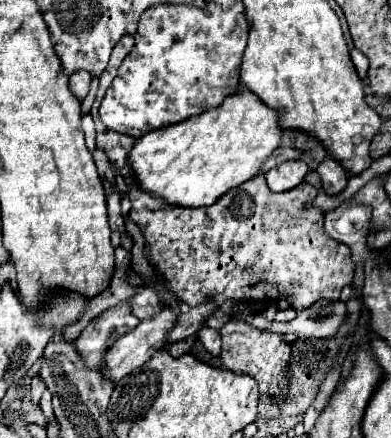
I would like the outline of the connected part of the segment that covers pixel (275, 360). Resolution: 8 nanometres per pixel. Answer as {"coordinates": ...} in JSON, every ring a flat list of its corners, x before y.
{"coordinates":[[229,321,225,323,221,329,221,363,231,369,231,371,239,371,239,373,247,373,251,377,255,377,259,391,261,393,269,393,273,395,277,401,283,401,283,397,287,395,287,375,285,375,285,367,287,367,287,359,289,359,289,343,275,333,265,333,265,331,253,331,253,327,241,323,241,321]]}

